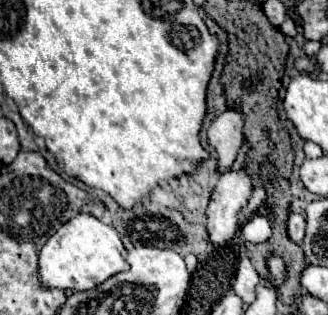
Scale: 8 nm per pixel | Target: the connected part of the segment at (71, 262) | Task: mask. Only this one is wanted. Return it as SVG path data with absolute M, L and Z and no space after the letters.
M77 214L67 224L63 224L55 236L47 240L47 244L39 252L39 278L43 286L83 292L91 290L97 284L105 282L117 272L127 270L125 248L113 226L103 224L91 214Z

